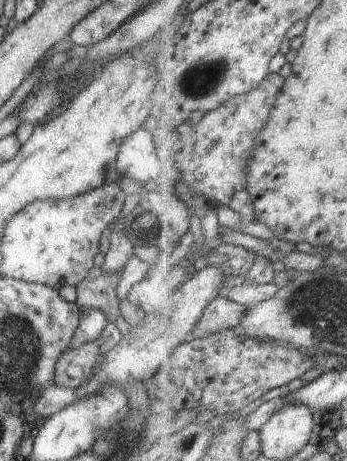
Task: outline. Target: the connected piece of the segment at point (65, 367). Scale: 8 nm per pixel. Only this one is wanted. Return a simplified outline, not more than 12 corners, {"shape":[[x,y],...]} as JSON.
{"shape":[[96,340],[64,351],[54,385],[76,388],[86,381],[100,350]]}

